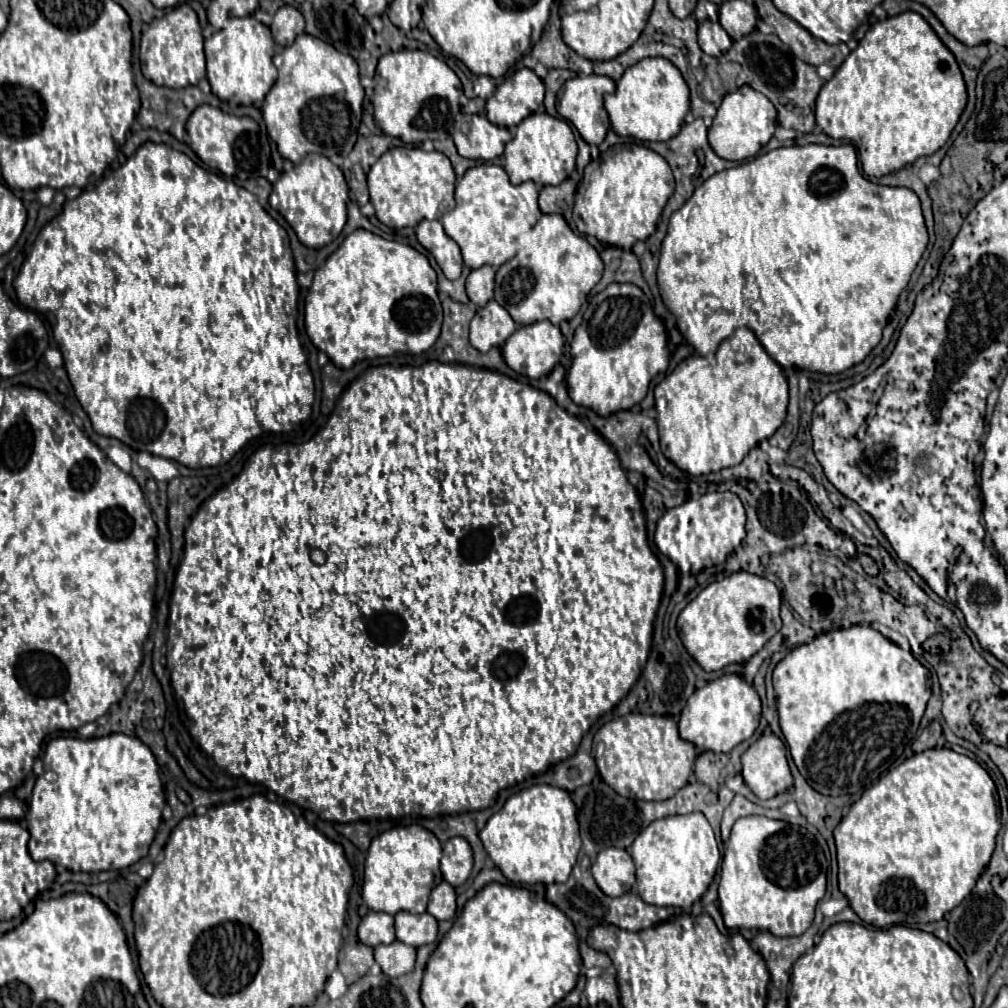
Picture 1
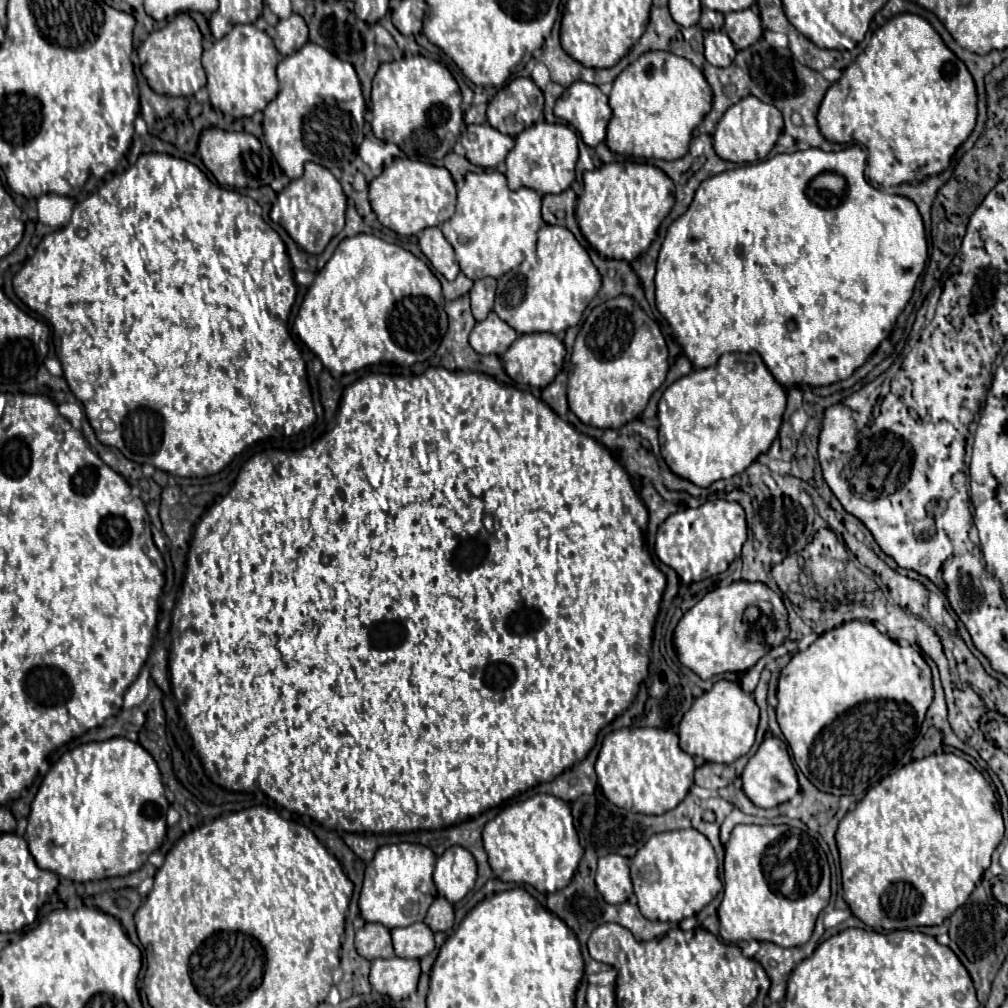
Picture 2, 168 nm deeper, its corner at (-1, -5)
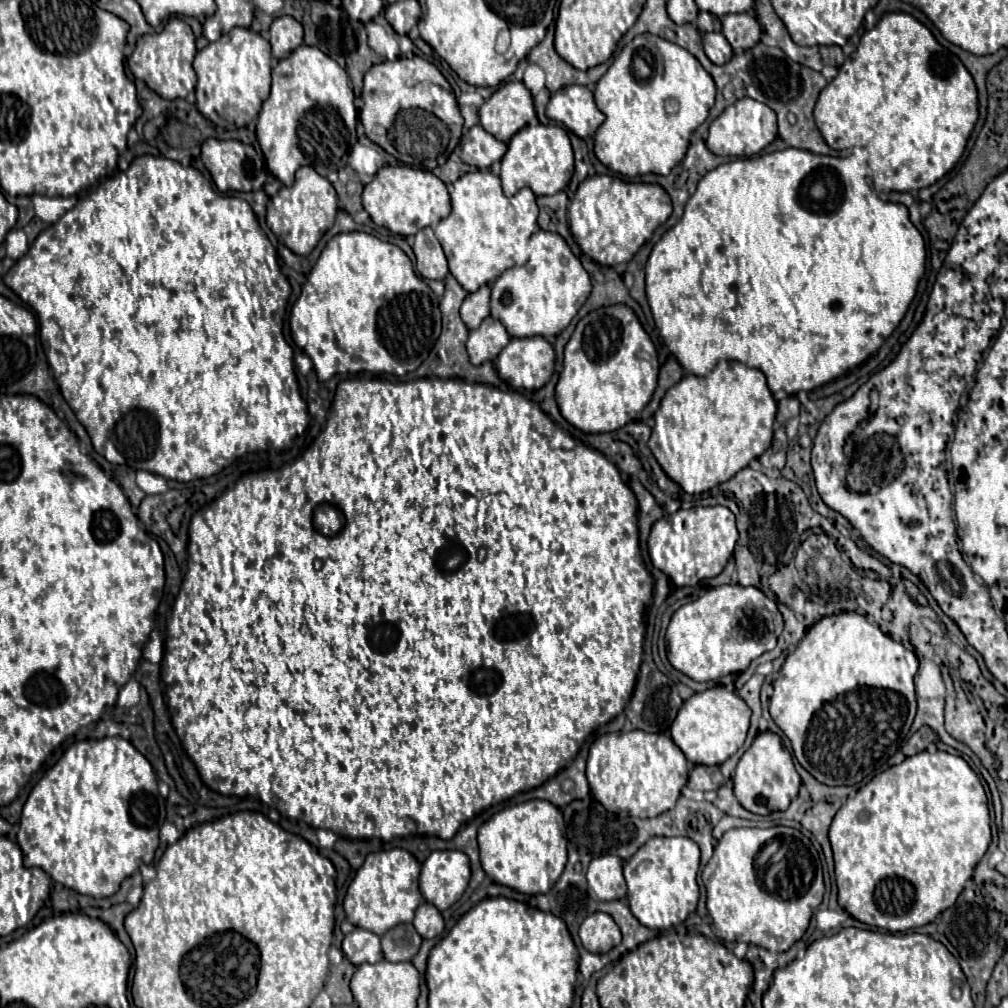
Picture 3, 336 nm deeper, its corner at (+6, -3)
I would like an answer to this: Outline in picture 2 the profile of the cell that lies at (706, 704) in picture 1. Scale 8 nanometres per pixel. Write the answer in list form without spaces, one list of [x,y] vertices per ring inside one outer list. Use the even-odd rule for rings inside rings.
[[[718,680],[712,690],[704,692],[694,700],[692,708],[684,714],[678,736],[680,748],[690,754],[704,758],[706,762],[734,762],[736,758],[750,752],[758,728],[758,706],[750,694],[746,694],[736,682]]]

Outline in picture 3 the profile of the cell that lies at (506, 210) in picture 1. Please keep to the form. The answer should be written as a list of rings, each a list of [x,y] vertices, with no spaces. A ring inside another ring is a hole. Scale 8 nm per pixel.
[[[467,172],[463,174],[455,184],[451,184],[451,204],[453,210],[451,214],[441,220],[435,228],[435,236],[447,256],[449,262],[449,272],[451,276],[467,290],[467,292],[475,292],[479,290],[483,284],[491,284],[497,280],[497,276],[501,276],[505,270],[509,270],[511,266],[515,266],[513,262],[513,254],[517,252],[519,246],[525,246],[531,238],[533,232],[537,232],[537,204],[535,204],[535,194],[529,188],[519,190],[513,198],[507,198],[501,190],[501,180],[499,176],[493,176],[491,172]]]

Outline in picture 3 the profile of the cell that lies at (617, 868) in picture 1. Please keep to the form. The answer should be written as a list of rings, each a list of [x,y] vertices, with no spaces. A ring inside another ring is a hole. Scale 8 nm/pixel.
[[[599,856],[586,873],[589,897],[598,901],[621,900],[627,894],[623,878],[623,860],[617,856]]]

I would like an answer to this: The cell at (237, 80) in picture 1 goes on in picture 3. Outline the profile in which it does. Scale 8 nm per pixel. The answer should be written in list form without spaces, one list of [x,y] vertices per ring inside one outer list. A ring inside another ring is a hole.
[[[235,27],[217,42],[207,44],[195,56],[197,110],[215,126],[225,130],[243,128],[253,122],[271,88],[271,46],[250,28]]]

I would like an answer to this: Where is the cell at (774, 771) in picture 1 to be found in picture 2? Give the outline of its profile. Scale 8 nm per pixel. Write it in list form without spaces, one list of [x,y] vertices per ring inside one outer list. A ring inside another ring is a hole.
[[[766,736],[758,752],[748,760],[742,772],[742,784],[744,784],[744,792],[748,794],[748,798],[760,808],[774,808],[782,802],[788,802],[792,796],[796,796],[800,786],[798,786],[796,770],[792,766],[786,742],[782,742],[776,736]]]

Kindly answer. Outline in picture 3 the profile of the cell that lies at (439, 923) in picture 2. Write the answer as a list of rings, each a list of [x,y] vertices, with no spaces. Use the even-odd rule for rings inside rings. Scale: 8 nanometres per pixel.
[[[421,904],[417,908],[415,918],[413,918],[413,926],[415,926],[415,930],[419,932],[419,936],[423,940],[437,938],[443,932],[443,928],[445,928],[441,914],[431,904]]]

